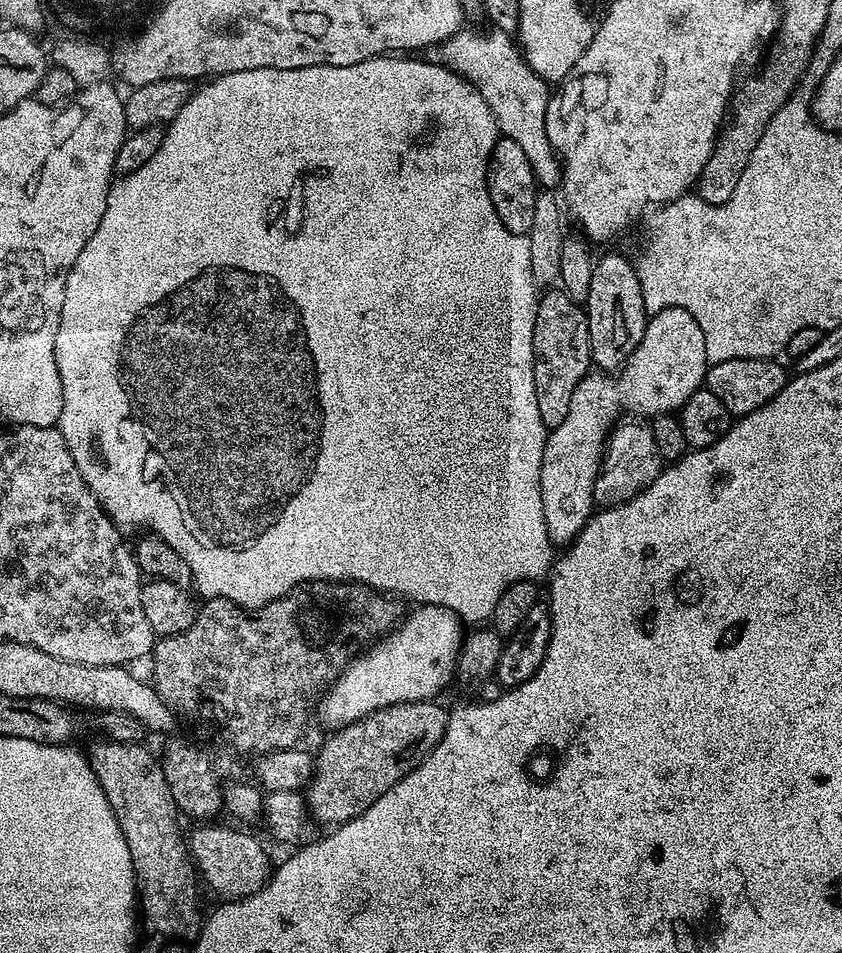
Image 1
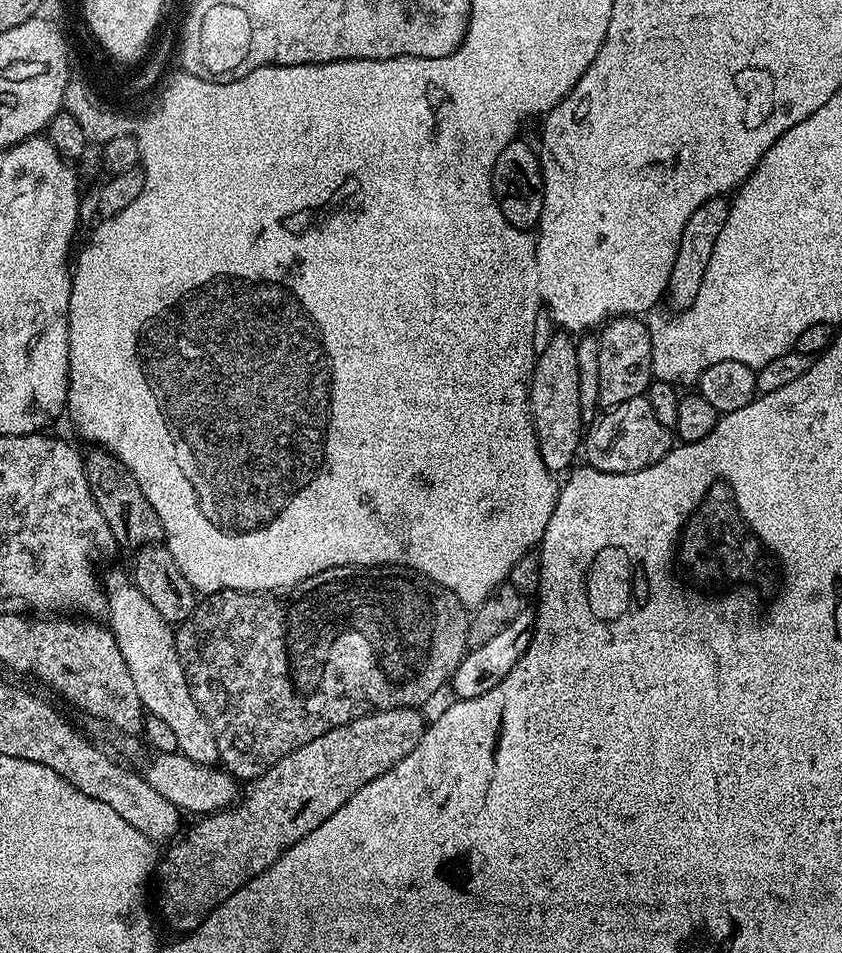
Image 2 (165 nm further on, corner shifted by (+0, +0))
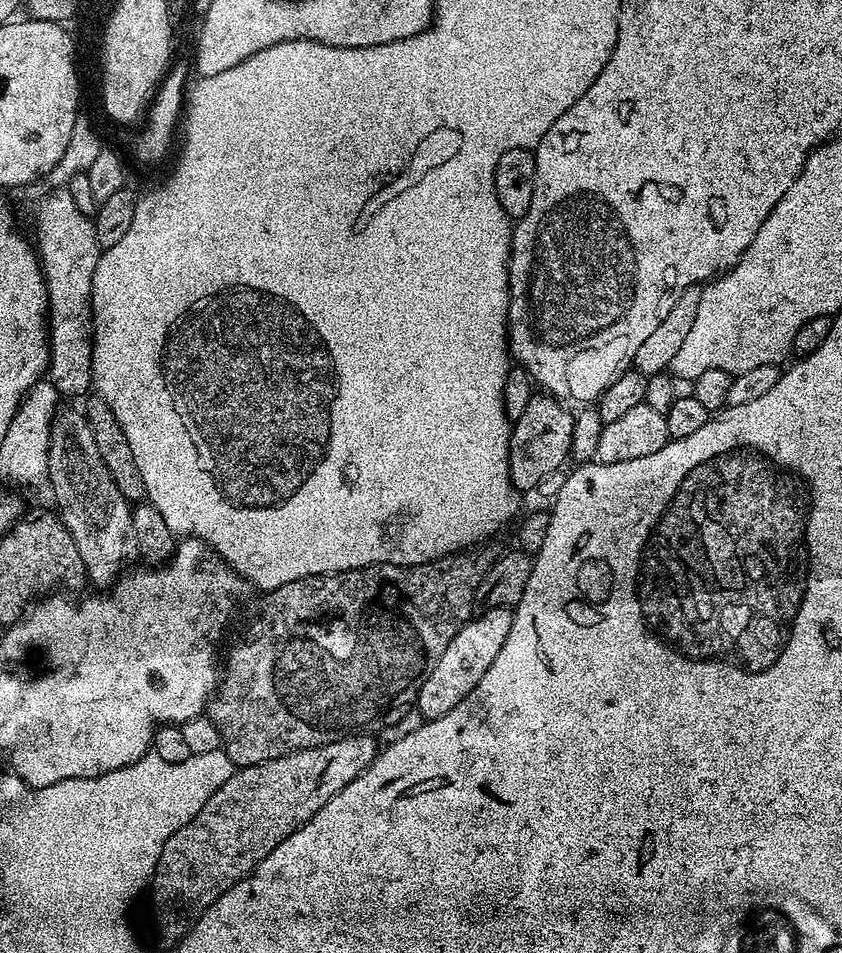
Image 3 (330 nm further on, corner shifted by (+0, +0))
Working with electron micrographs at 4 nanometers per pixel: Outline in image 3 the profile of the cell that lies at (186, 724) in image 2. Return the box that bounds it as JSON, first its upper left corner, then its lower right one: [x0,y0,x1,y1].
[46,407,138,586]

